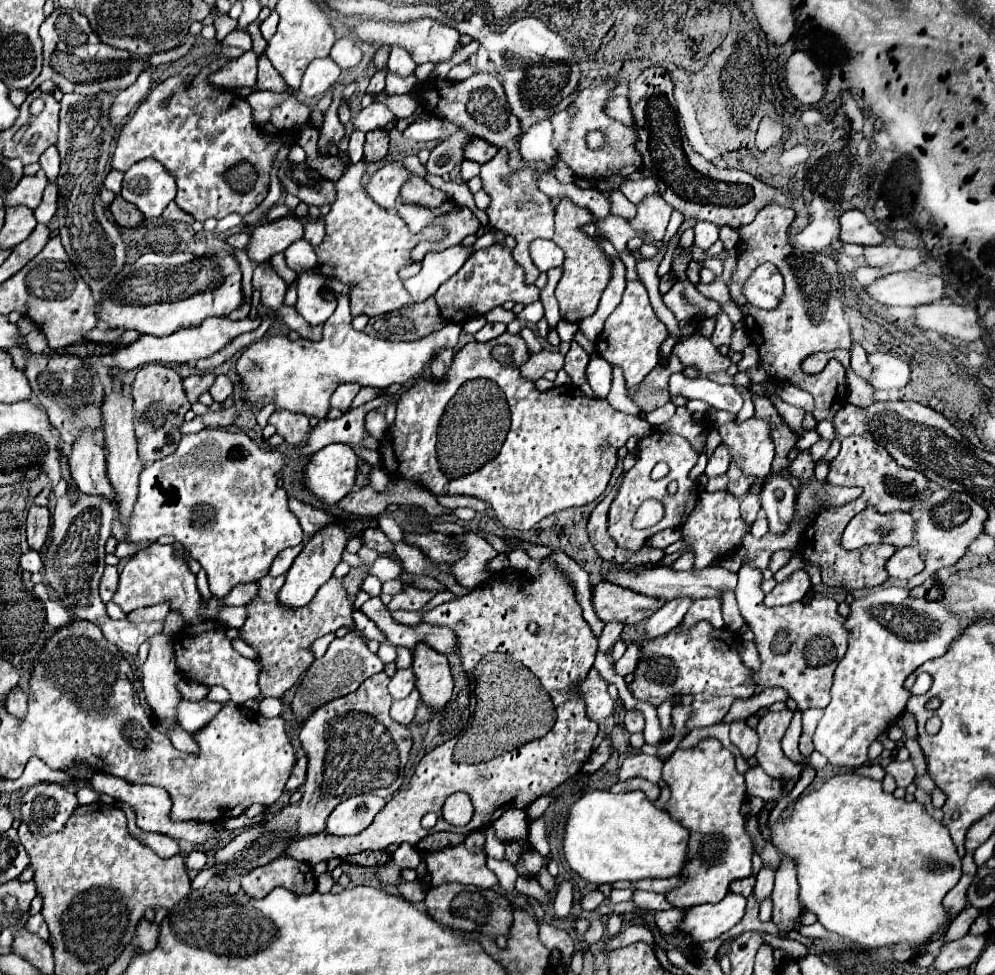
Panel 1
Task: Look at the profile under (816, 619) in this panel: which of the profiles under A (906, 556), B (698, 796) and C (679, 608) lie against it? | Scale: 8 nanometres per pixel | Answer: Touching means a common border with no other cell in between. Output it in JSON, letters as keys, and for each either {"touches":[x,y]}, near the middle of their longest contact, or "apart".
{"A":"apart","B":"apart","C":"apart"}

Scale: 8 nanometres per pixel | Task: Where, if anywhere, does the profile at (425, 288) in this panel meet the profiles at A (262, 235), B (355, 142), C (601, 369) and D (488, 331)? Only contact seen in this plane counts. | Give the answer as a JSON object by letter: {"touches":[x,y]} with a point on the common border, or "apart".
{"A":"apart","B":"apart","C":"apart","D":"apart"}

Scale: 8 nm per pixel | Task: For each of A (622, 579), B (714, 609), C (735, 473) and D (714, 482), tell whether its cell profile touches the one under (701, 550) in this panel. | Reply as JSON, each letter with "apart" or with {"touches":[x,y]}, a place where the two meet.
{"A":{"touches":[705,567]},"B":"apart","C":{"touches":[732,493]},"D":{"touches":[714,491]}}

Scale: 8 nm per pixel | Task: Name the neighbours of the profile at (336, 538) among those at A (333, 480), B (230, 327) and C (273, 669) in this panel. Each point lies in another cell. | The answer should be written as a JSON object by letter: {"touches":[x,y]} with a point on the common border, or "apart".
{"A":"apart","B":"apart","C":{"touches":[301,605]}}

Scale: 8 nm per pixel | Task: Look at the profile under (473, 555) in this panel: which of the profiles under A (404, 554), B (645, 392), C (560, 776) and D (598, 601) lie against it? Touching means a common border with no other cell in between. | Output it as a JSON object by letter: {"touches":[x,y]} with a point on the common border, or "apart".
{"A":{"touches":[456,582]},"B":"apart","C":{"touches":[480,584]},"D":"apart"}

